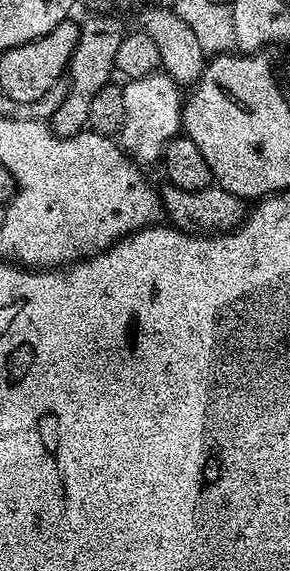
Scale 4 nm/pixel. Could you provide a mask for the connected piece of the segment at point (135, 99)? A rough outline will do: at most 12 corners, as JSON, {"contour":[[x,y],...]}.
{"contour":[[161,70],[121,85],[120,147],[157,165],[182,132],[183,93]]}

